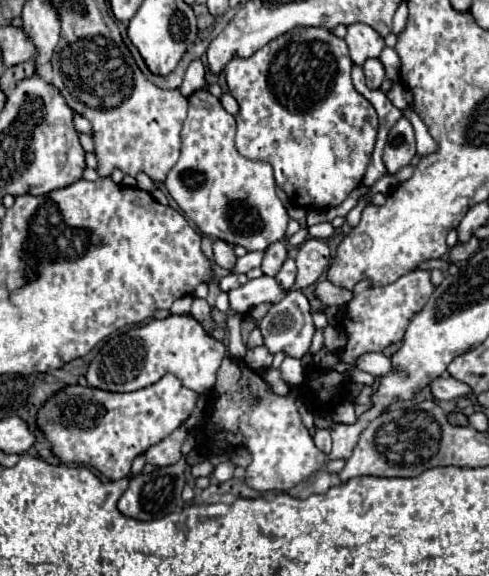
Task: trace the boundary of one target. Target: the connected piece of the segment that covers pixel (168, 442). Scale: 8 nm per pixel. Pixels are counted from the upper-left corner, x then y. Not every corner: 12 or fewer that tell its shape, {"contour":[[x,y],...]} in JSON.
{"contour":[[182,424],[144,454],[154,466],[170,466],[182,456],[188,436]]}

